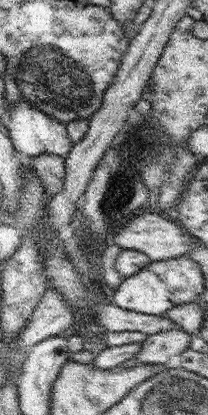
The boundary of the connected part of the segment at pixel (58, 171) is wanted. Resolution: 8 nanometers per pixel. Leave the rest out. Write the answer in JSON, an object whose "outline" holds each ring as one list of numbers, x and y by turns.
{"outline":[[45,153,27,160,46,188,48,199,64,190,66,157]]}

